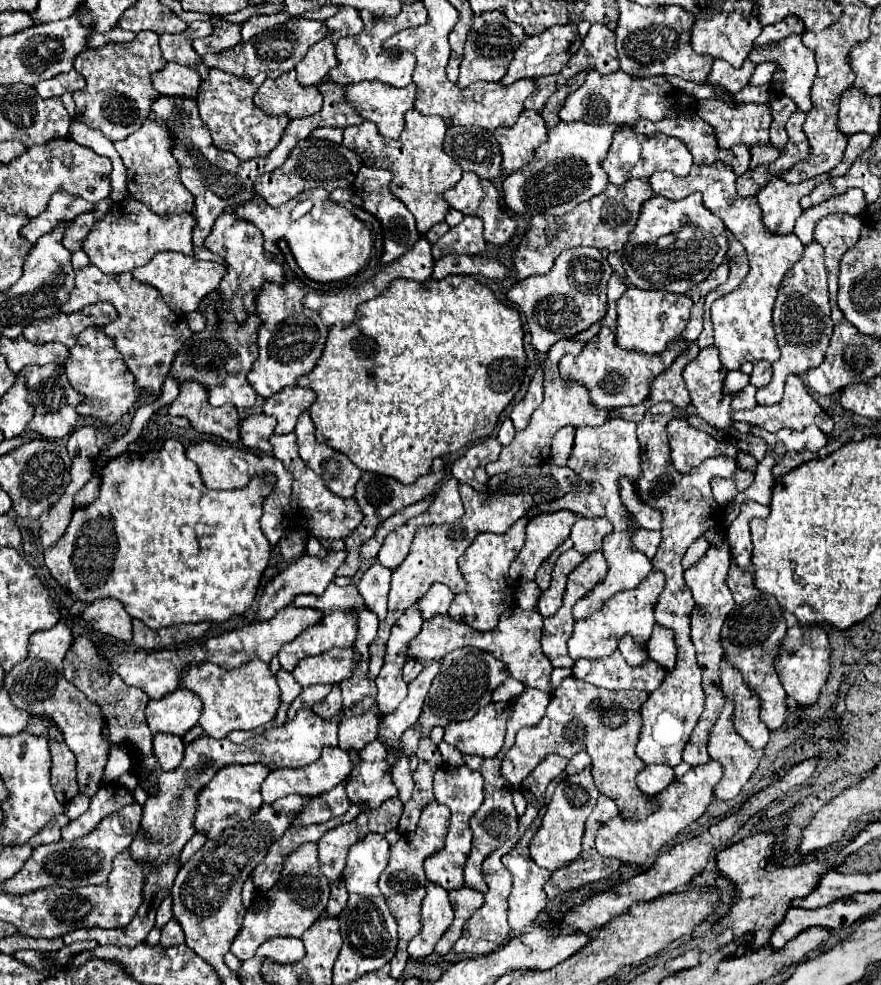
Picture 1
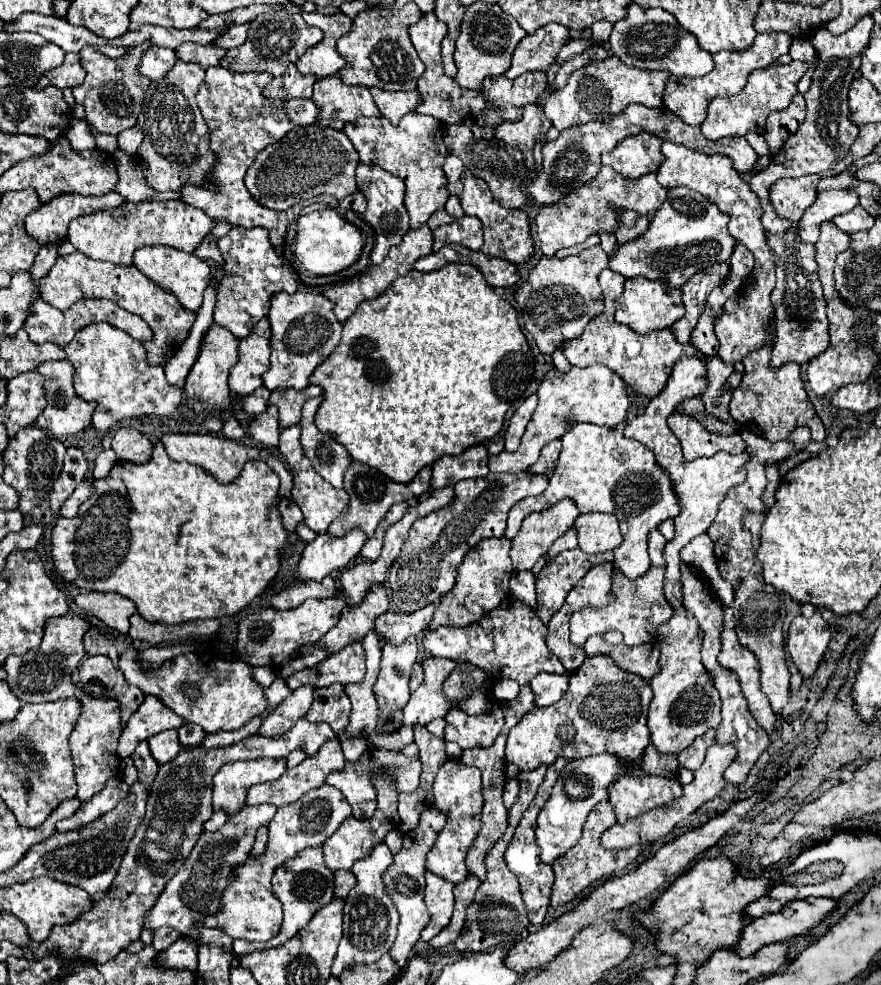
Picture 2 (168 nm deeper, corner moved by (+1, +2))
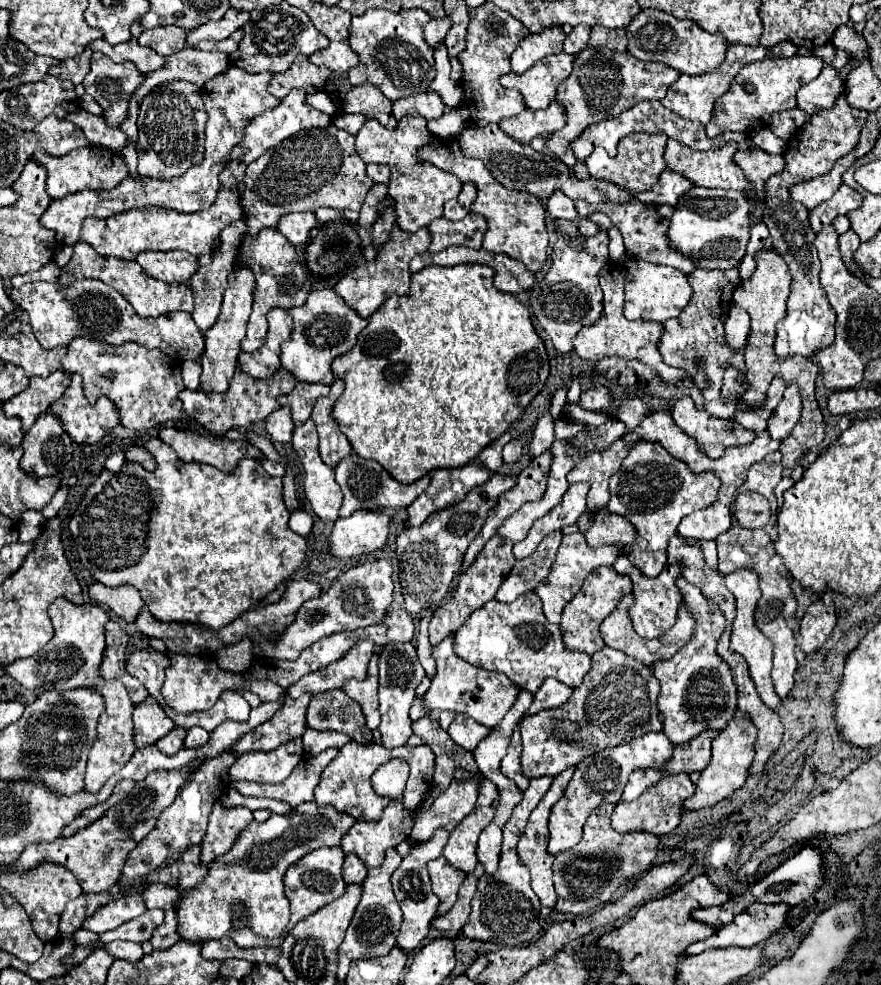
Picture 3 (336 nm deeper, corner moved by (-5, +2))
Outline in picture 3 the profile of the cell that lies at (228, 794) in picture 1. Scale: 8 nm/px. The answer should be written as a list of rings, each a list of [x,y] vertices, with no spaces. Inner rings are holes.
[[[301,738],[281,744],[269,752],[247,752],[237,758],[229,768],[229,782],[249,780],[249,782],[269,782],[277,784],[287,780],[291,770],[303,760]]]

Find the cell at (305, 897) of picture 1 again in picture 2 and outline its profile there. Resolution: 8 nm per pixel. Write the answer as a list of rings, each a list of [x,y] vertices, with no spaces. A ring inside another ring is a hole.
[[[321,846],[307,848],[305,852],[301,852],[301,856],[295,856],[293,860],[285,862],[275,872],[275,896],[281,900],[283,910],[285,910],[281,932],[273,940],[269,940],[269,946],[265,946],[265,944],[249,944],[247,940],[235,940],[233,942],[235,954],[241,956],[241,954],[249,954],[253,950],[273,948],[273,946],[281,946],[287,940],[291,940],[301,928],[307,926],[307,922],[313,918],[313,914],[317,910],[321,910],[325,904],[329,904],[333,900],[333,888],[335,888],[335,884],[333,884],[333,872],[325,866]]]

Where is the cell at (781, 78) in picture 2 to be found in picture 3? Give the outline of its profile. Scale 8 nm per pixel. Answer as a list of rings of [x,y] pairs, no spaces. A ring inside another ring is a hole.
[[[791,56],[791,58],[769,58],[769,60],[761,60],[761,62],[753,62],[753,64],[747,64],[739,70],[739,76],[735,76],[733,84],[731,84],[731,90],[725,92],[717,102],[715,102],[715,112],[713,112],[713,118],[711,122],[705,126],[707,130],[707,136],[709,138],[715,138],[727,130],[735,130],[735,132],[755,132],[755,130],[761,130],[761,128],[767,128],[771,124],[771,116],[775,112],[781,112],[781,110],[789,110],[789,108],[795,108],[797,102],[795,102],[795,92],[803,86],[803,84],[809,84],[811,80],[815,80],[819,76],[819,72],[823,70],[823,60],[819,60],[817,56]]]

